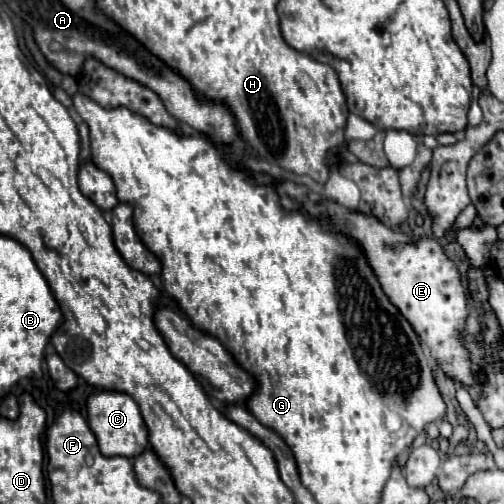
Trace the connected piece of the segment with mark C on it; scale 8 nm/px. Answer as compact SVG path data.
M98 391L88 397L88 425L92 427L100 451L106 457L122 455L122 457L136 457L148 447L148 427L140 415L136 401L128 393L120 391Z

